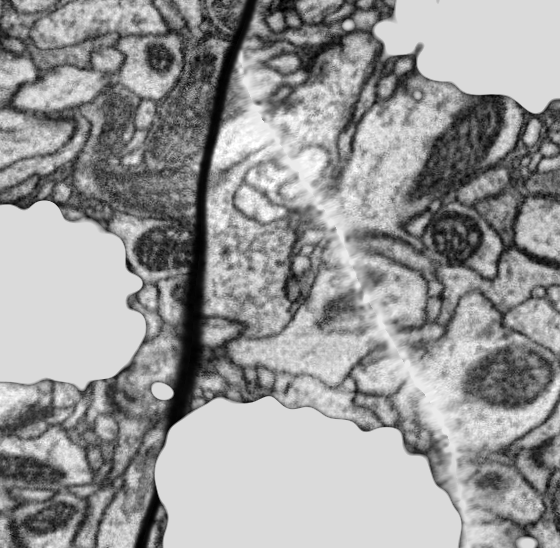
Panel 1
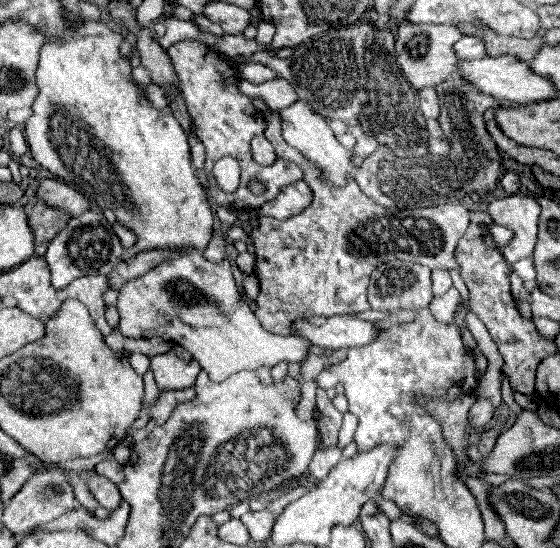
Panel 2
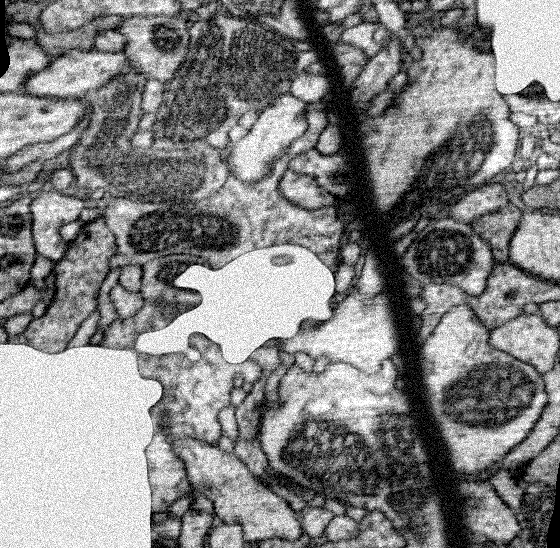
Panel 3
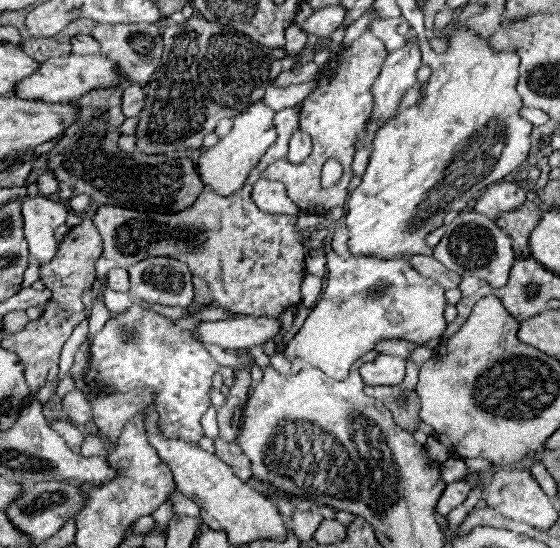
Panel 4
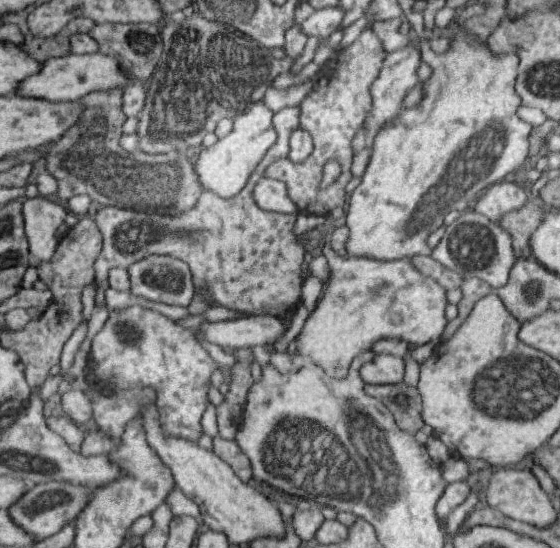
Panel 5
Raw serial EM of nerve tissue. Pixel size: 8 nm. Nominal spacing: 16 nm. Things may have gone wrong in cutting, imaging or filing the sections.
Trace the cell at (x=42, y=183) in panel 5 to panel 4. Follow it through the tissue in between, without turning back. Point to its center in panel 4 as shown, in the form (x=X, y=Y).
(x=47, y=183)

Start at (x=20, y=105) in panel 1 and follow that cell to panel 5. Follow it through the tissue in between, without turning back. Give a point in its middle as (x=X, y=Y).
(x=66, y=79)

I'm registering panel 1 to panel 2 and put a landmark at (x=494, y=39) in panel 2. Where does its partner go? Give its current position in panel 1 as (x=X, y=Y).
(x=80, y=49)

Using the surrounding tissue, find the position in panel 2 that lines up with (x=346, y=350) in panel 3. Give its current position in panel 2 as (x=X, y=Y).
(x=241, y=358)

